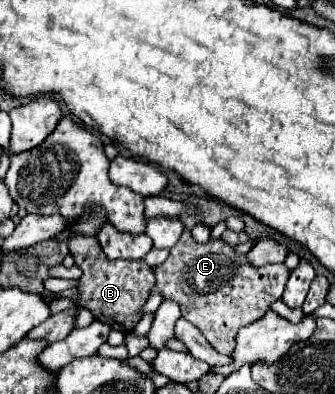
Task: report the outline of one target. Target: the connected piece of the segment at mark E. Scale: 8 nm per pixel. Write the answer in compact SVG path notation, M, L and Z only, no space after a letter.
M184 230L166 262L156 266L154 272L158 280L154 290L162 292L164 298L176 300L182 308L182 316L204 334L212 348L226 356L234 350L238 330L262 318L270 310L270 304L282 298L284 286L290 278L286 264L256 268L246 254L236 254L236 250L224 240L210 238L206 244L198 244L190 230Z

